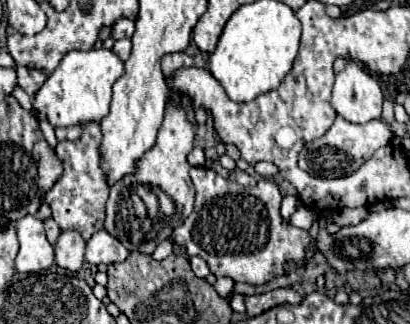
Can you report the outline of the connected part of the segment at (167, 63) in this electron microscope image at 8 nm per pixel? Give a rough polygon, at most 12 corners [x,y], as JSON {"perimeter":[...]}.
{"perimeter":[[185,52],[167,54],[161,60],[165,78],[179,68],[196,66],[208,70],[206,58]]}

